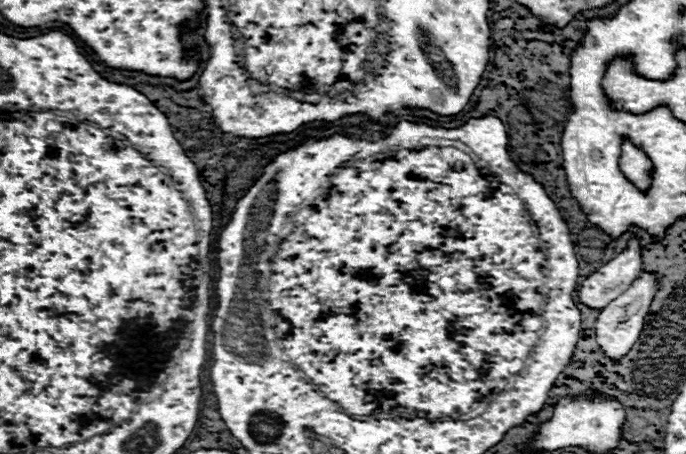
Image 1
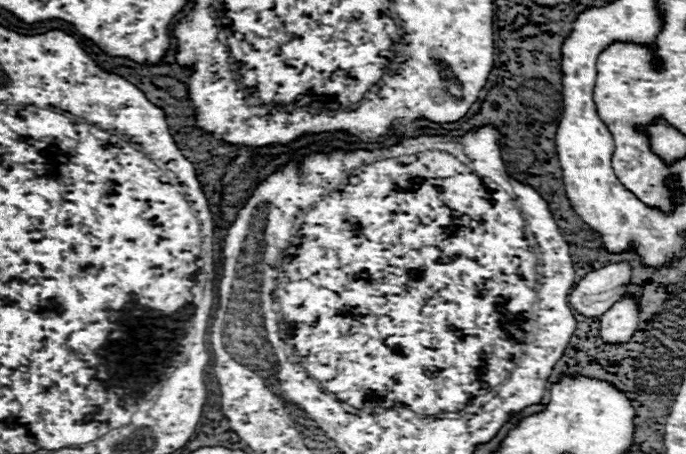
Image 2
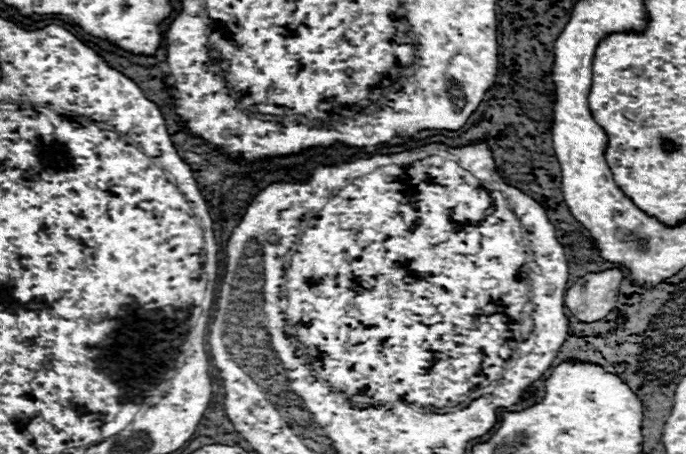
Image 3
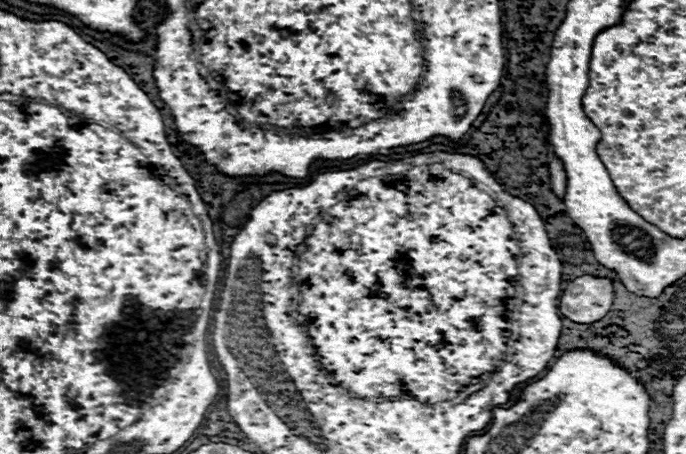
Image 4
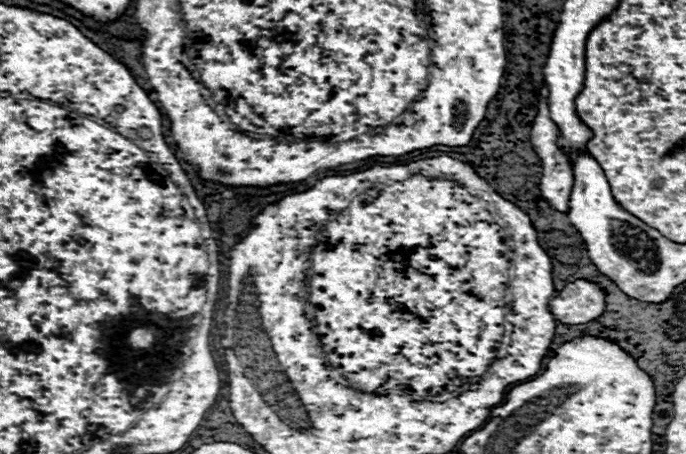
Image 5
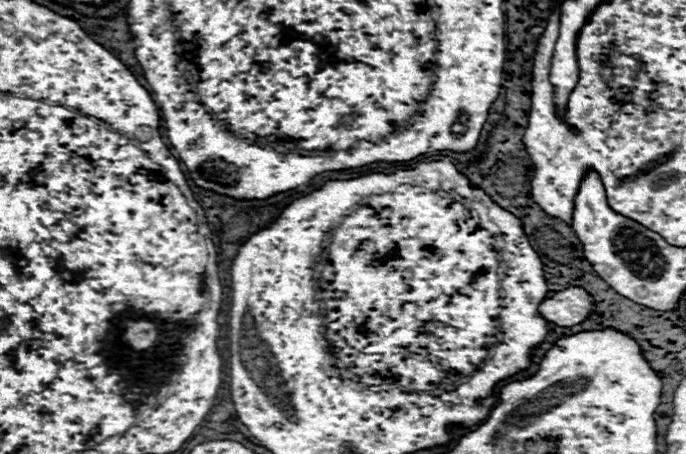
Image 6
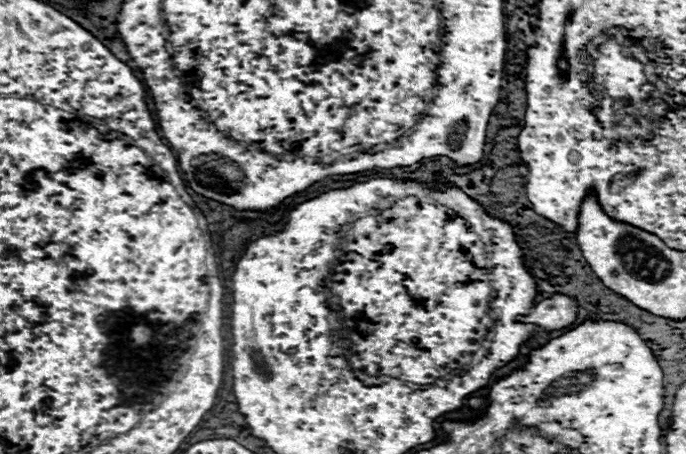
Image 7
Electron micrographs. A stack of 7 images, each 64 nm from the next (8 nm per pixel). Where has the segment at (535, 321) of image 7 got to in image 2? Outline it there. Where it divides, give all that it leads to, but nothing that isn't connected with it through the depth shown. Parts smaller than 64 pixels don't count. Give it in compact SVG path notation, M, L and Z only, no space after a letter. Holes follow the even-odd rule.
M618 262L586 274L570 292L568 304L586 318L598 318L626 292L630 264Z

